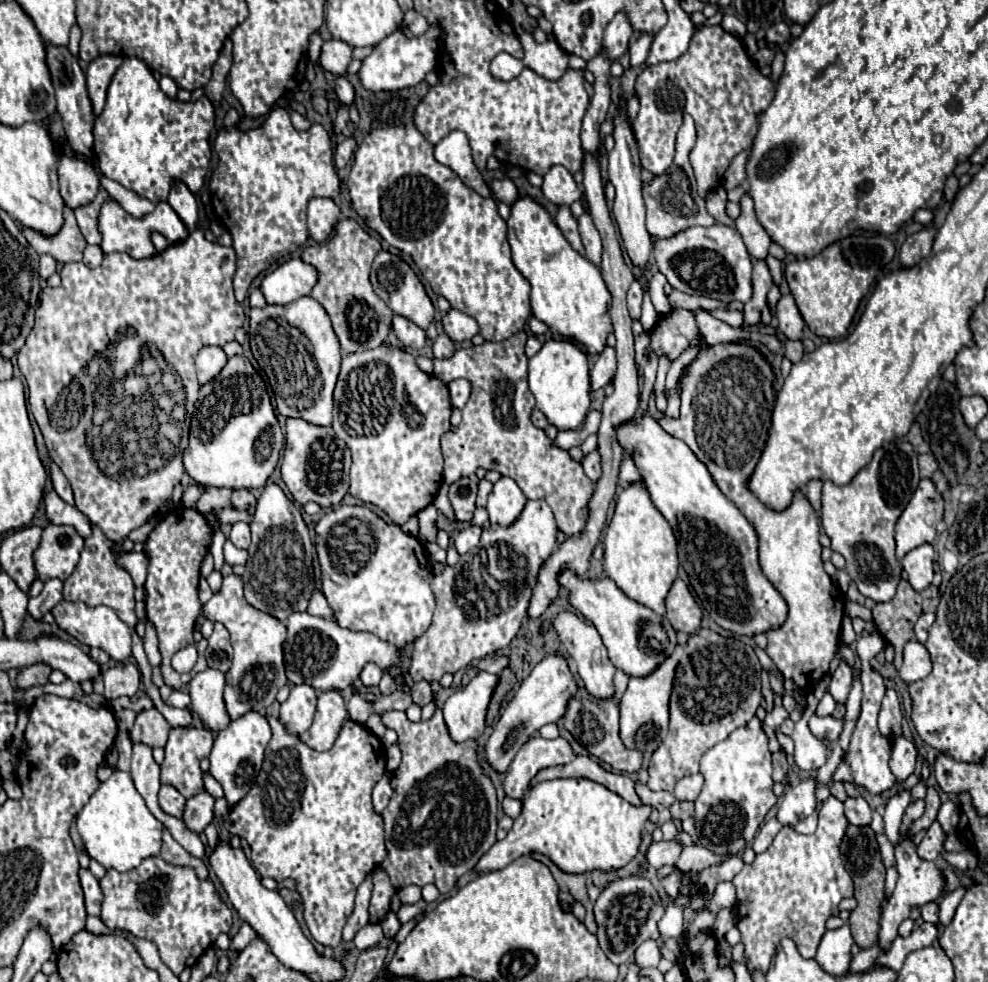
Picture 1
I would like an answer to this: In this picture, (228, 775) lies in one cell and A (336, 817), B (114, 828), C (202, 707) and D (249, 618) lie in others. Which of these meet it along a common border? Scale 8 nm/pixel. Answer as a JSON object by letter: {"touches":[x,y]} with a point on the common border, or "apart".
{"A":{"touches":[261,765]},"B":"apart","C":{"touches":[223,727]},"D":{"touches":[246,713]}}

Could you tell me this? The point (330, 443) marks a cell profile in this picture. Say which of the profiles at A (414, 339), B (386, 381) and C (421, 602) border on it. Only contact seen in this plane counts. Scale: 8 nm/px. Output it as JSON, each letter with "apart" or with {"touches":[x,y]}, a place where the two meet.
{"A":"apart","B":{"touches":[350,453]},"C":{"touches":[333,507]}}

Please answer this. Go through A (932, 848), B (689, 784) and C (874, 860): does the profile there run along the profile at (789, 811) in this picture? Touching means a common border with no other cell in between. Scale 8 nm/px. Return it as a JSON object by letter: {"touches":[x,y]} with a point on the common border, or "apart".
{"A":"apart","B":"apart","C":"apart"}

